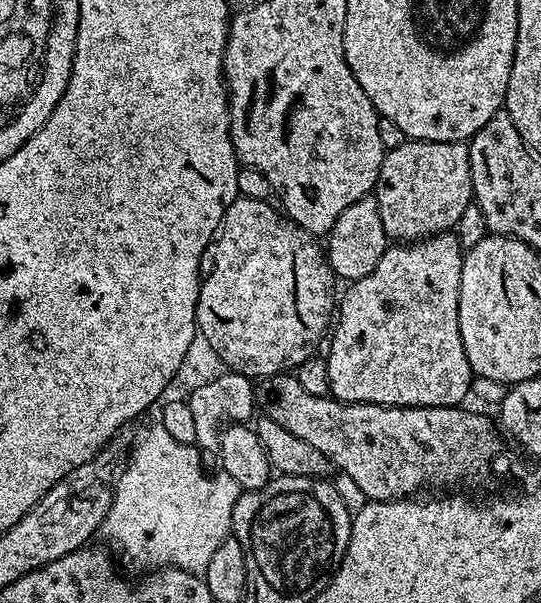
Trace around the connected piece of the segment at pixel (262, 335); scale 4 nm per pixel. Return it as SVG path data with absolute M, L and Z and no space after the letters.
M245 194L238 195L231 206L227 206L212 249L213 269L210 272L208 269L202 279L197 299L200 335L215 346L215 354L219 354L228 371L250 378L280 376L296 369L310 354L318 351L317 343L326 339L335 316L335 277L329 271L322 245L321 248L317 245L320 243L313 233L299 227L284 211L274 208L265 200Z

